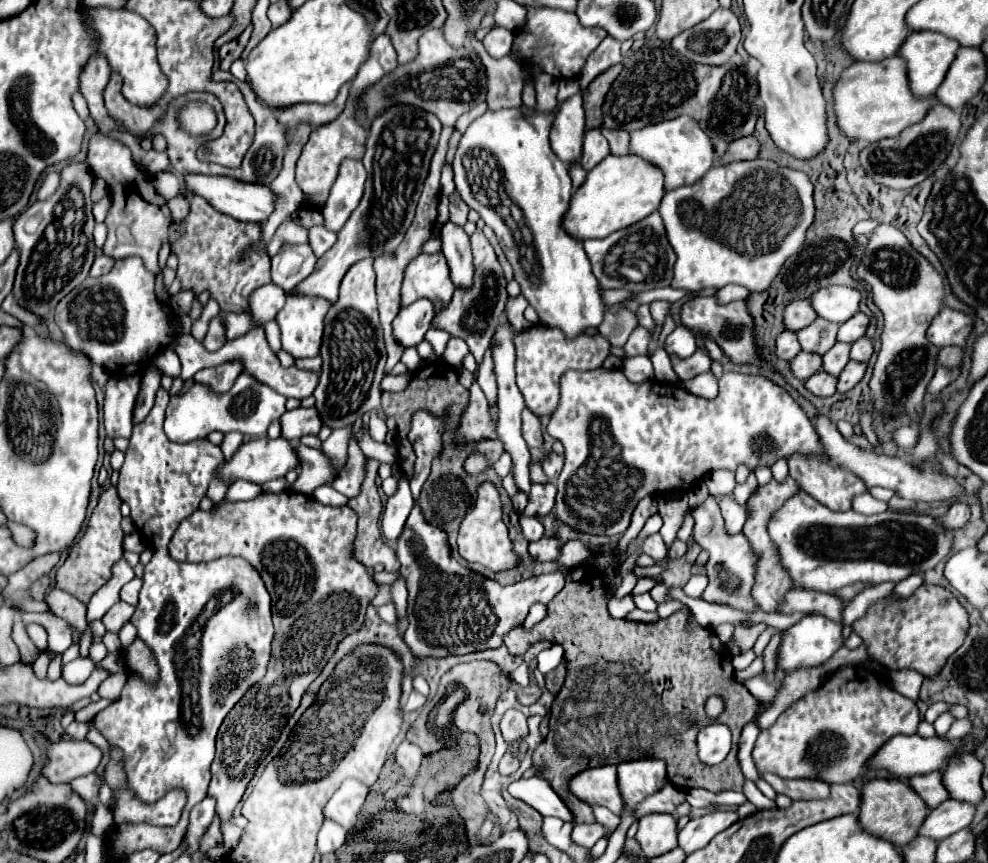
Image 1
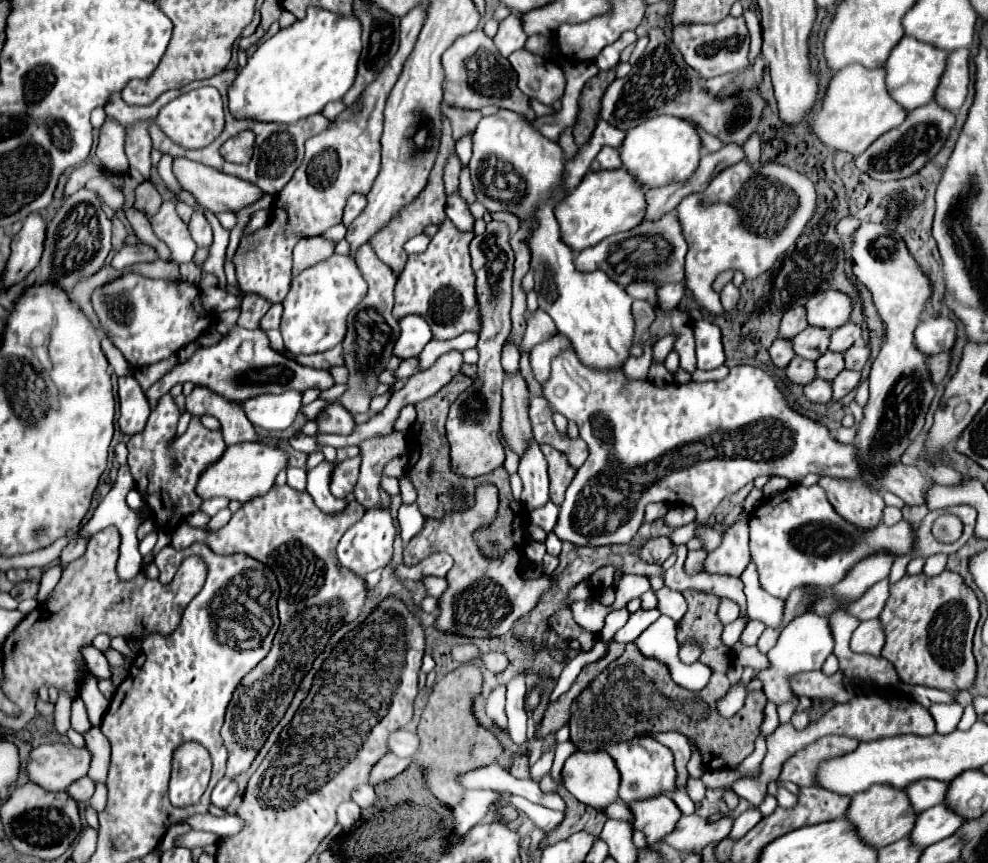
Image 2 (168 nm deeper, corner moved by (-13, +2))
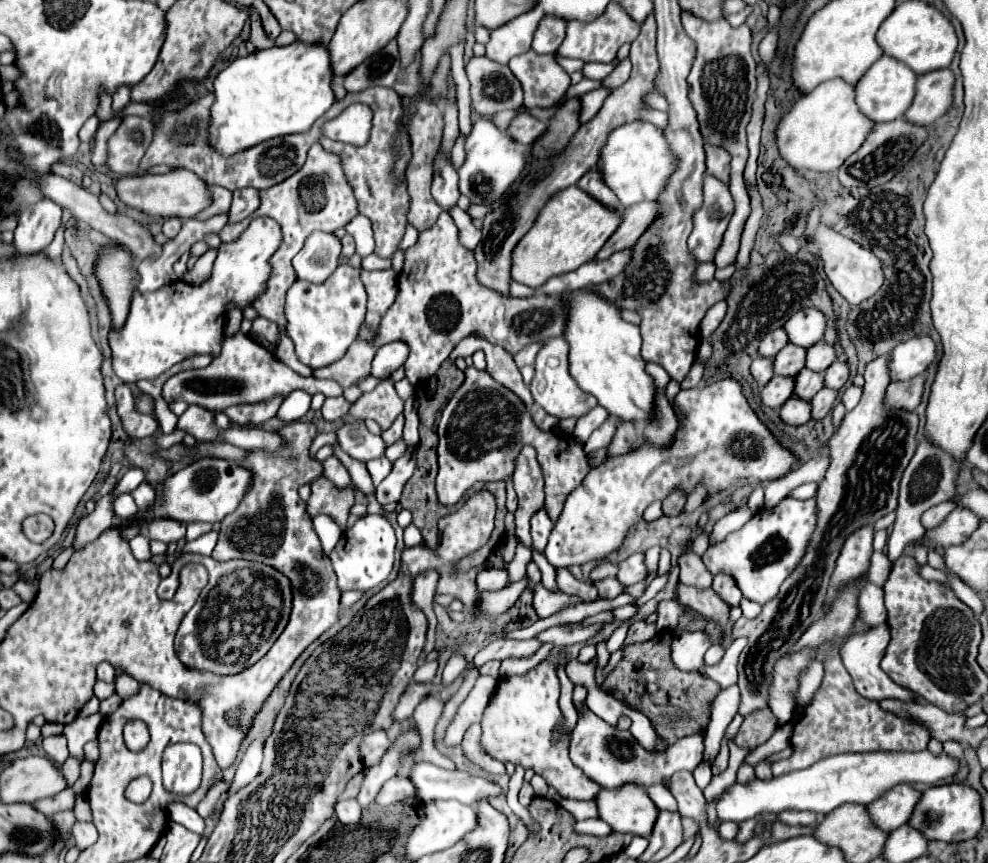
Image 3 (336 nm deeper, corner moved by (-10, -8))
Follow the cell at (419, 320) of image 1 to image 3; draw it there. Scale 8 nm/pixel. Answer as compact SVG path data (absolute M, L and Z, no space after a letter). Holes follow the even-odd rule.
M390 342L386 346L382 346L374 360L372 360L372 376L374 378L388 378L396 368L400 368L404 364L408 356L408 346L404 342Z

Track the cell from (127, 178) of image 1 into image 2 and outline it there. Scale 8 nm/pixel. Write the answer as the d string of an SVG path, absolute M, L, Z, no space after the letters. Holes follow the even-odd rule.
M105 120L99 134L97 158L101 166L111 174L127 174L129 160L125 154L125 130L113 120Z

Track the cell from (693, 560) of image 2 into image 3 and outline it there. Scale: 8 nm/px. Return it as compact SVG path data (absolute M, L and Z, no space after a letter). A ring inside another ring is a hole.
M680 584L678 594L680 594L680 602L682 604L686 604L688 608L692 608L700 616L710 618L722 630L722 644L724 644L724 648L732 644L732 640L734 640L732 638L732 626L734 626L734 622L728 616L730 608L726 604L722 604L722 600L716 596L716 592L712 592L712 588L698 590L698 588Z

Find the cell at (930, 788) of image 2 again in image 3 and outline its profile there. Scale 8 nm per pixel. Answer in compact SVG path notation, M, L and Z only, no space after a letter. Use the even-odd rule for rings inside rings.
M898 784L898 788L890 788L890 792L882 794L878 800L866 804L870 820L876 828L884 832L892 832L894 828L908 822L916 802L920 800L920 792L908 784Z

